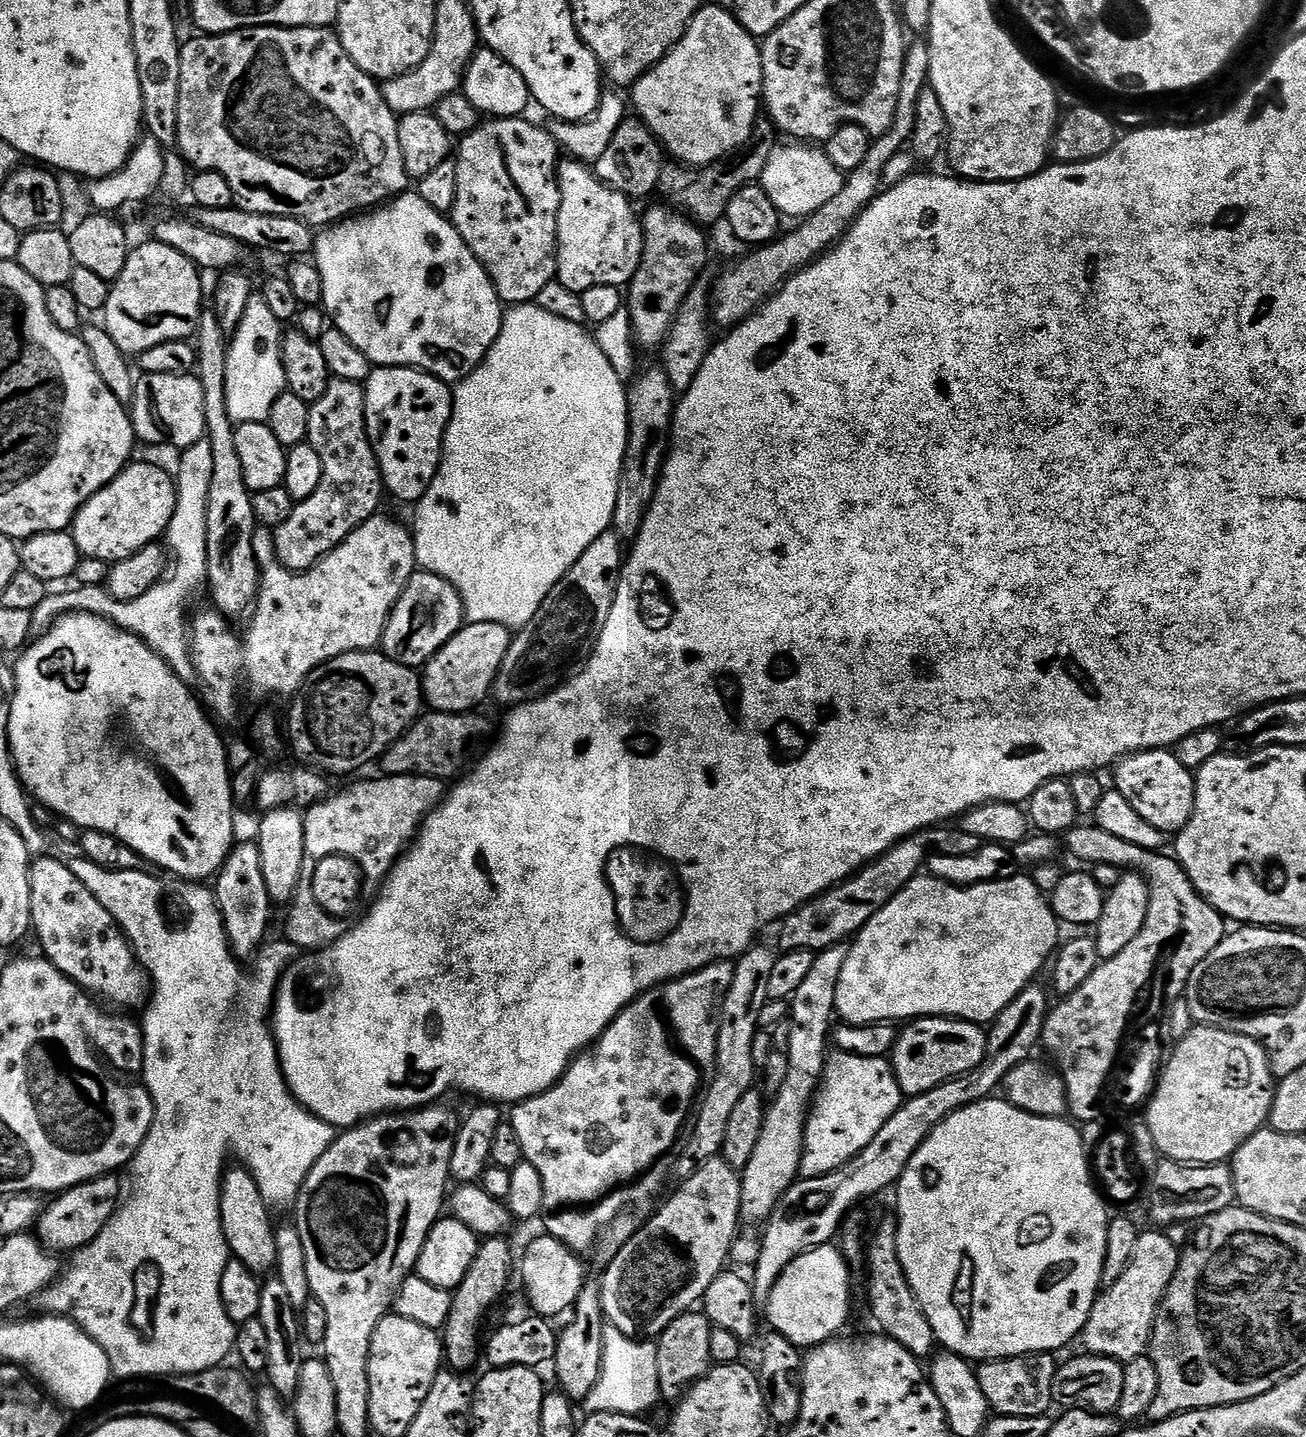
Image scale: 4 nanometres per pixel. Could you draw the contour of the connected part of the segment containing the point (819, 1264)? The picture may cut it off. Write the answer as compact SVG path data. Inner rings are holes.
M823 1244L790 1262L774 1282L766 1301L771 1331L784 1335L800 1350L815 1348L817 1344L839 1337L848 1320L848 1306L852 1302L852 1284L848 1281L850 1265L839 1247Z

